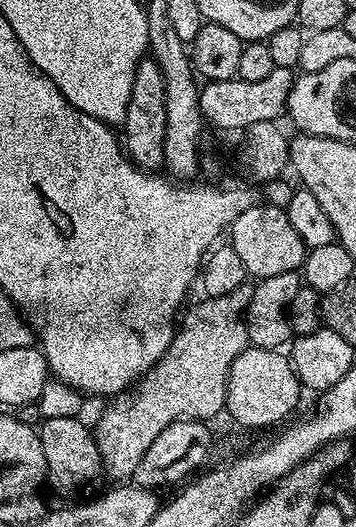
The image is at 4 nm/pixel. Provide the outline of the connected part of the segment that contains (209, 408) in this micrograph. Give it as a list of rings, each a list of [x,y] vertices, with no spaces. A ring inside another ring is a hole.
[[[245,285],[234,289],[222,297],[204,297],[201,303],[189,306],[183,312],[184,328],[177,330],[172,337],[172,344],[142,378],[132,384],[127,393],[121,393],[111,400],[112,403],[100,415],[100,424],[94,427],[97,449],[100,451],[100,462],[103,470],[112,481],[128,481],[133,478],[139,461],[150,449],[155,437],[162,433],[172,422],[180,420],[211,421],[219,411],[225,410],[228,401],[228,378],[230,369],[238,357],[250,346],[248,341],[248,306],[252,296],[252,287]]]

